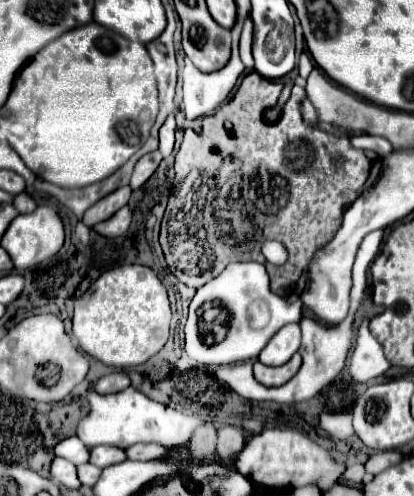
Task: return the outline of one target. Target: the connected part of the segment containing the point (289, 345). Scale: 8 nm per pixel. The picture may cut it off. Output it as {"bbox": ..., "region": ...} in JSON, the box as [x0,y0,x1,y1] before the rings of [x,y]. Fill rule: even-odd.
{"bbox":[259,323,301,365],"region":[[[297,323],[281,327],[269,343],[263,347],[259,353],[259,361],[263,365],[283,365],[291,359],[291,355],[299,349],[301,345],[301,329]]]}

